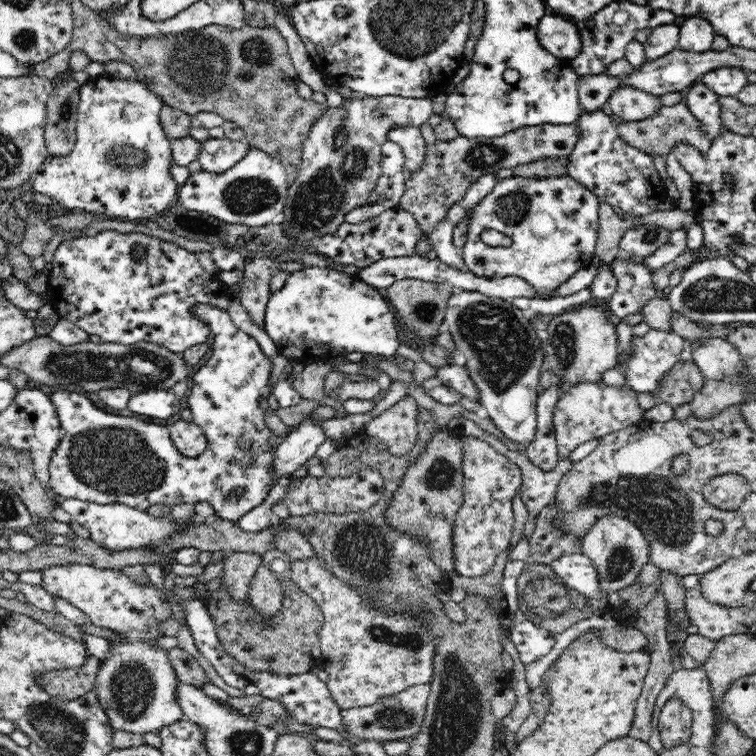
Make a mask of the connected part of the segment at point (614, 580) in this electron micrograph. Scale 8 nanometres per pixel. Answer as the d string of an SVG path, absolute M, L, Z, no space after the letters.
M604 516L588 530L581 542L580 552L596 565L603 594L611 594L632 586L650 563L650 546L642 530L628 518Z

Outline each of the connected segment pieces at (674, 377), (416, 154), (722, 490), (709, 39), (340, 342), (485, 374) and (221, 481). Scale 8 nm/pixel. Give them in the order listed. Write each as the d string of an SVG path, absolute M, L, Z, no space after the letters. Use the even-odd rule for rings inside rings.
M680 360L660 379L653 396L659 402L675 408L690 403L704 383L705 378L694 361Z
M420 127L394 128L388 132L388 139L402 147L405 156L404 175L406 177L422 168L426 142L420 133Z
M730 472L713 476L704 484L705 502L722 511L736 511L751 492L750 483L742 475Z
M689 16L679 20L680 37L678 49L686 52L707 52L711 49L715 31L708 19Z
M311 266L302 269L301 271L294 271L286 279L286 282L279 290L271 293L269 301L267 302L266 318L264 319L263 328L268 336L274 341L277 346L277 354L284 356L295 364L312 365L313 363L326 363L329 358L334 358L338 354L346 352L362 352L367 354L379 354L379 356L392 357L395 356L396 350L399 346L398 335L396 334L396 324L394 322L395 312L390 312L390 304L384 299L384 296L378 291L376 287L370 286L362 281L358 275L343 273L339 269L329 267Z
M460 291L452 293L448 299L445 323L453 336L453 342L466 357L466 369L480 393L478 400L488 411L489 418L502 434L520 445L521 449L531 447L536 434L536 399L539 395L538 378L544 358L544 348L536 337L536 329L523 311L516 308L511 300L486 296L480 292Z
M194 304L193 314L200 317L214 334L212 356L195 372L193 386L188 390L188 408L193 415L192 423L203 428L208 439L208 446L197 457L184 457L172 442L166 426L144 422L130 416L108 413L94 405L84 394L69 390L48 392L50 400L56 409L64 436L52 453L49 464L49 486L61 498L76 498L96 504L125 504L130 508L148 511L154 504L165 504L172 507L178 504L198 504L208 502L214 507L215 514L220 519L236 523L246 513L256 509L268 496L270 488L276 484L274 479L274 450L270 445L273 437L270 428L265 423L265 412L260 409L258 400L267 398L268 378L272 361L260 349L253 337L238 329L228 312L220 308L210 307L209 304ZM237 488L244 490L244 496L232 500L228 506L226 496Z

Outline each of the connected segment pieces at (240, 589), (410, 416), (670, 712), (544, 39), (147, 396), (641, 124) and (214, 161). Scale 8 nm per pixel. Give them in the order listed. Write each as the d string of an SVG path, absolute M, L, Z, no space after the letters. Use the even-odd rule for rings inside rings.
M246 552L230 554L224 562L224 579L222 579L222 588L228 593L228 596L231 596L232 599L238 599L238 601L248 599L250 582L262 564L263 558L258 554Z
M410 395L401 398L396 404L386 409L383 416L375 417L367 428L368 434L384 442L392 455L400 457L411 451L417 441L417 414L419 406Z
M672 697L659 712L659 736L664 747L684 744L691 735L693 716L690 707L682 700Z
M547 12L538 23L540 45L558 59L574 60L582 54L582 41L576 23Z
M148 390L130 396L128 409L154 418L170 418L179 415L180 398L172 390Z
M684 102L675 106L663 106L660 108L660 112L656 112L652 118L632 122L623 121L622 124L616 124L616 131L627 145L648 153L652 158L654 155L662 155L666 158L670 150L673 150L676 146L676 143L692 145L700 151L701 155L706 156L713 141L713 138L703 131L698 119L692 115Z
M209 137L207 141L202 142L197 160L204 171L222 173L238 164L249 150L250 145L244 140Z

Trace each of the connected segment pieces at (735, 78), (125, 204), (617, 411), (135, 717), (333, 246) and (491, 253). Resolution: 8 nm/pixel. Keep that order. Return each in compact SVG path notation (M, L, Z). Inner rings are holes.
M724 67L706 72L700 80L706 87L711 88L718 97L737 97L749 82L742 69Z
M102 76L95 78L90 83L83 84L80 90L79 106L77 110L77 124L76 124L76 142L72 152L69 152L66 156L52 156L48 155L44 164L40 166L34 180L32 180L31 190L40 192L40 194L46 194L50 198L54 199L54 202L63 204L66 208L73 210L79 209L87 211L88 213L95 213L108 218L123 217L129 220L138 220L138 218L151 218L154 214L166 210L170 204L174 204L179 191L179 186L173 180L170 175L170 168L174 165L172 158L171 140L164 134L162 125L160 122L160 112L165 107L163 101L153 92L146 80L120 80Z
M584 381L575 384L572 390L562 393L558 398L556 406L553 408L553 425L555 428L555 437L557 440L556 449L558 460L568 459L568 454L576 450L580 444L588 440L600 439L611 432L616 432L636 425L644 418L644 409L640 408L636 393L631 387L614 387L606 384L604 381L590 382Z
M72 564L44 568L42 575L43 588L54 598L64 599L80 609L94 626L101 626L104 630L124 636L124 642L109 642L112 652L101 662L93 686L93 691L97 694L98 702L107 714L113 730L142 735L157 733L162 727L183 720L182 707L176 699L176 686L180 680L168 659L167 651L153 644L156 638L163 636L158 629L160 623L172 618L172 608L164 594L152 584L141 584L124 576L121 569Z
M398 206L386 210L366 222L360 224L350 224L344 221L336 232L325 234L320 237L320 242L313 249L314 252L322 254L337 267L346 265L356 266L362 270L364 267L374 264L383 258L396 258L416 255L414 247L418 241L422 240L423 232L418 226L417 220L407 210L402 210Z
M513 176L498 180L492 192L489 192L471 210L467 242L463 246L463 259L465 266L476 276L519 276L533 286L538 298L552 298L552 292L564 284L575 272L599 266L602 262L595 255L595 244L599 233L599 204L600 200L589 188L578 183L570 176L548 178L521 178ZM484 230L498 230L512 238L511 246L486 245L480 234Z

